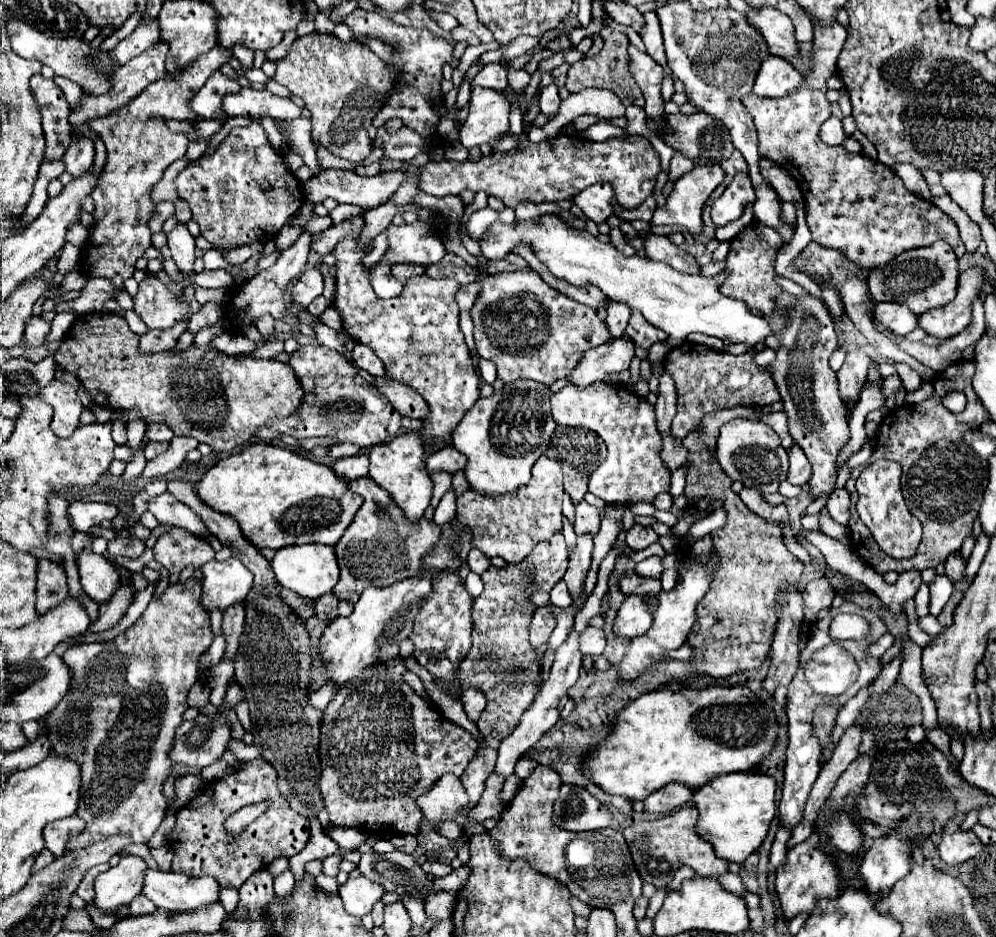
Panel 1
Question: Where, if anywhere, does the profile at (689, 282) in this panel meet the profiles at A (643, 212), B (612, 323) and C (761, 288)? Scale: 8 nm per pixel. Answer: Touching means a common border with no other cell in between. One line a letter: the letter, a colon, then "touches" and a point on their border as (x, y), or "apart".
A: apart
B: touches (623, 304)
C: touches (736, 298)

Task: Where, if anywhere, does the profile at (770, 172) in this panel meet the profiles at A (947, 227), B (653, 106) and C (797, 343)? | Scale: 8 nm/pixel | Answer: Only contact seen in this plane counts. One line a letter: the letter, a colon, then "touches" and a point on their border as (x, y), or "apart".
A: touches (787, 172)
B: apart
C: apart

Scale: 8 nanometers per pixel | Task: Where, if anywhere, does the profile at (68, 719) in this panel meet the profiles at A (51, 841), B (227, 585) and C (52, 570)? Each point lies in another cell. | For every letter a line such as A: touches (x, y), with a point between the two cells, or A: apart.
A: touches (77, 833)
B: touches (200, 598)
C: apart

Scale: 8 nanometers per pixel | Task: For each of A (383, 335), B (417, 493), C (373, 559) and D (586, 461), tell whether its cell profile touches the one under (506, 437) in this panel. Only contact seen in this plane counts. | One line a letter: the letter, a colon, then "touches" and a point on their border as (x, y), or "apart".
A: touches (462, 418)
B: apart
C: apart
D: touches (549, 440)

